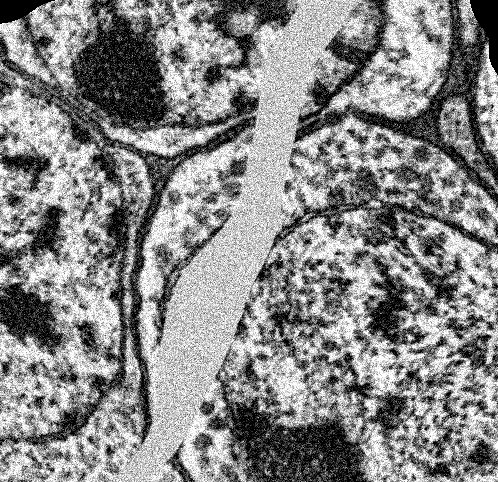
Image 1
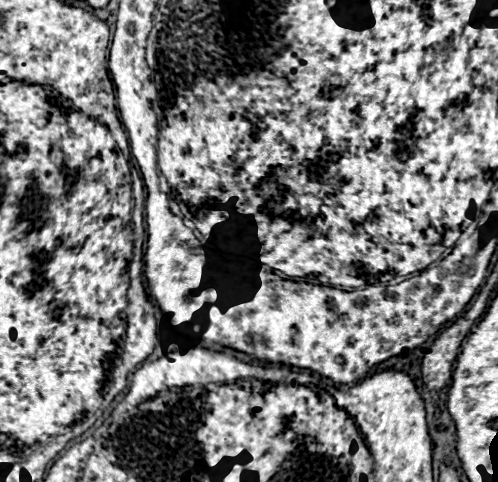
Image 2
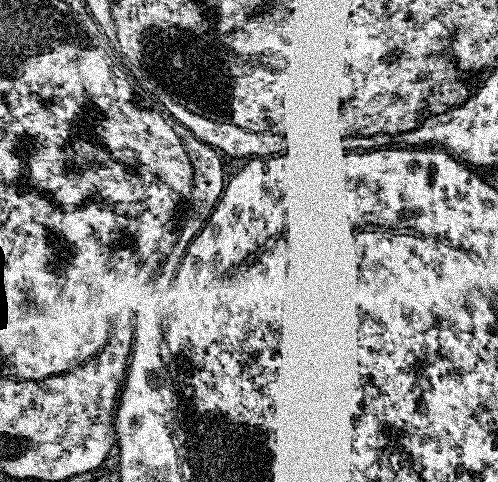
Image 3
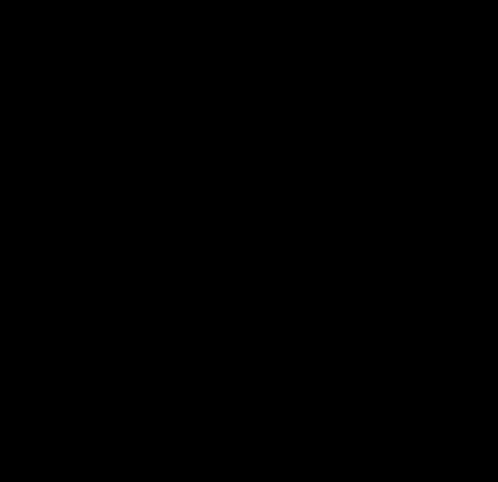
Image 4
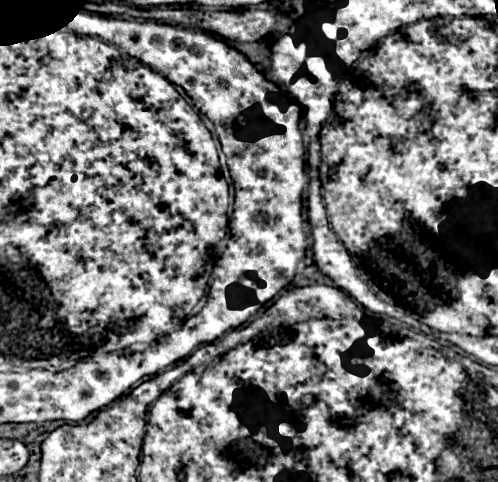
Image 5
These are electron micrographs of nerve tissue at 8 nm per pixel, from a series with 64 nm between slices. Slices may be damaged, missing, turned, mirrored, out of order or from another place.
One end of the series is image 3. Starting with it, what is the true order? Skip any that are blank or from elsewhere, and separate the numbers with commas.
3, 5, 1, 2

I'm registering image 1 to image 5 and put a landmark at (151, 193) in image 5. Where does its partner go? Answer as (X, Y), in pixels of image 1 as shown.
(355, 294)

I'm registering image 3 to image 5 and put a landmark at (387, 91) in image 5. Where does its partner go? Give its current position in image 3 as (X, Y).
(450, 57)

